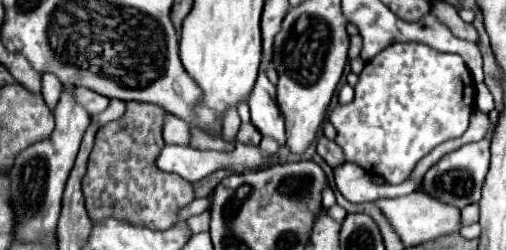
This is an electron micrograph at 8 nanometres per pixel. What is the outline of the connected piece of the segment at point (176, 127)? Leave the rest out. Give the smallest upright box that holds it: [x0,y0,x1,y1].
[163,114,191,146]

